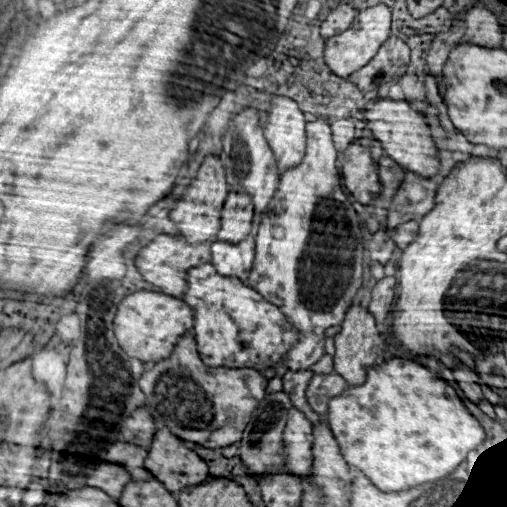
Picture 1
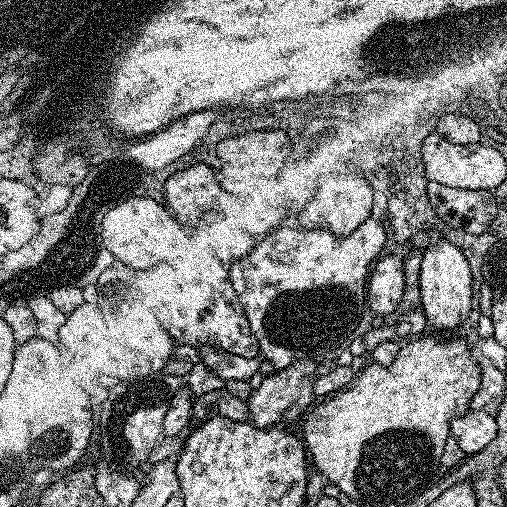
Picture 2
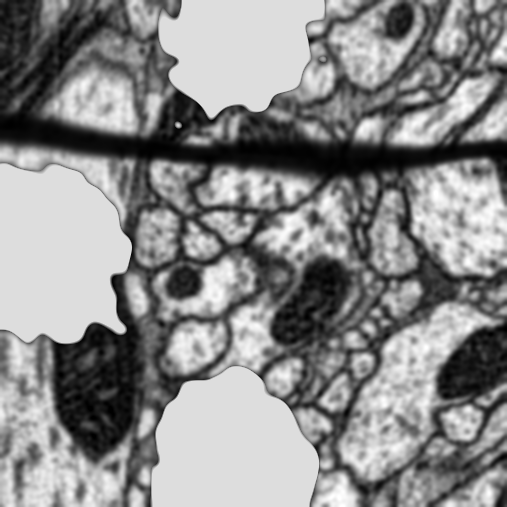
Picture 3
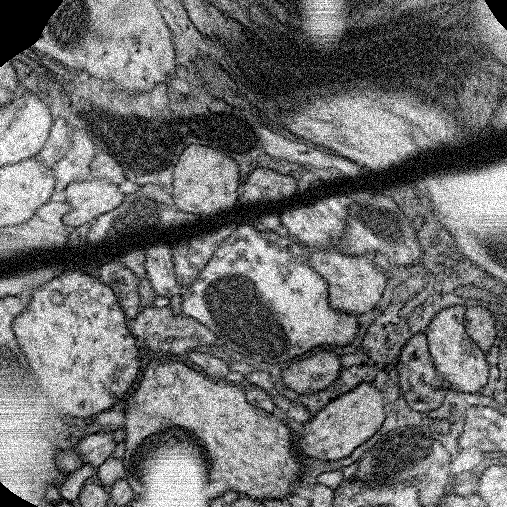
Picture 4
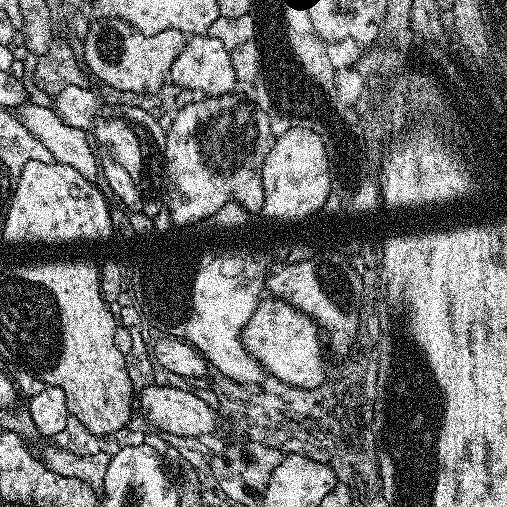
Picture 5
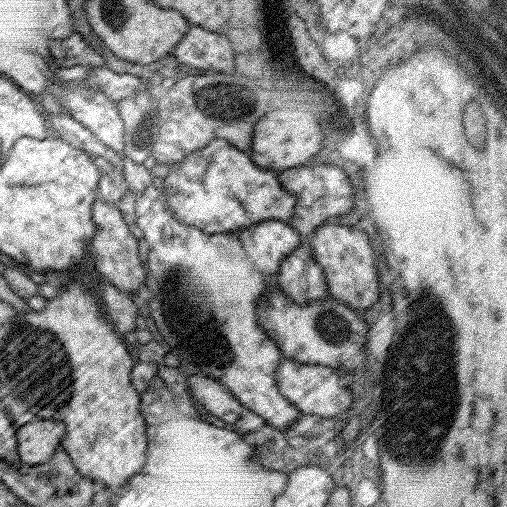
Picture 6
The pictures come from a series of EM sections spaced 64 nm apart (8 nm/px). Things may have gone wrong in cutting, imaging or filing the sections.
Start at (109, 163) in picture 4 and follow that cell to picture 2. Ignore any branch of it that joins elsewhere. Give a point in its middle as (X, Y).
(66, 299)

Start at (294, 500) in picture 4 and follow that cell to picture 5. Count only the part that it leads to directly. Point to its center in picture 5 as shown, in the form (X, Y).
(76, 438)

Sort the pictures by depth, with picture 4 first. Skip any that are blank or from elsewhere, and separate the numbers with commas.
4, 2, 5, 1, 6, 3

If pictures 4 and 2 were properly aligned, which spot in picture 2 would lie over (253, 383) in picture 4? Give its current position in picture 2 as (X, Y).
(368, 351)

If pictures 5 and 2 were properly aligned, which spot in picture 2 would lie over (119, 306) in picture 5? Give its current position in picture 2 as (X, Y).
(354, 362)

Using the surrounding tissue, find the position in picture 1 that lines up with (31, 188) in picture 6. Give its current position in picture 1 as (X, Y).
(413, 441)

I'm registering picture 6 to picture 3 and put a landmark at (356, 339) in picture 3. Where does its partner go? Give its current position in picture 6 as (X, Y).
(153, 352)

